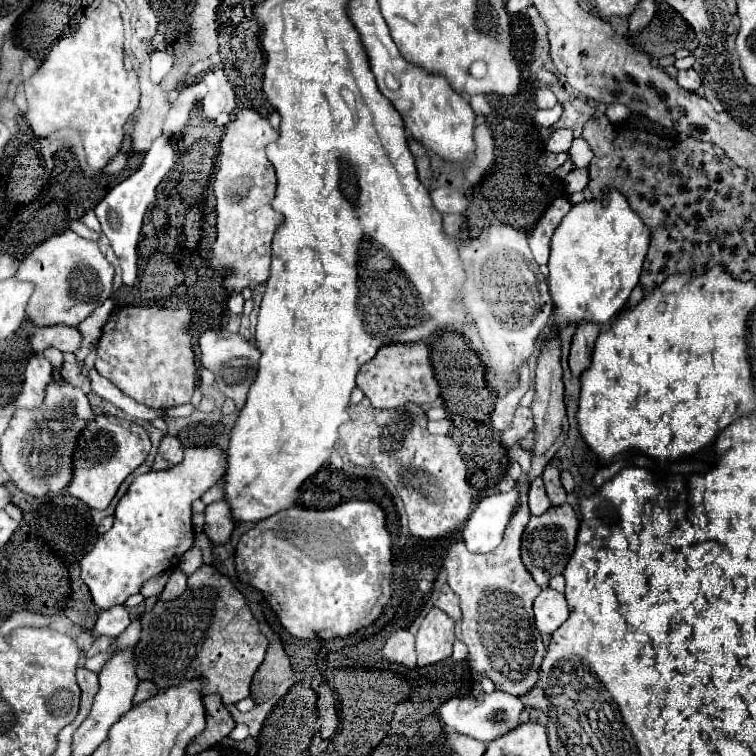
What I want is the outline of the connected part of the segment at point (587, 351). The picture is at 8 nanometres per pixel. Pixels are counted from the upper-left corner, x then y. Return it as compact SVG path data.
M592 321L580 323L576 327L576 333L572 337L572 347L570 347L570 371L574 377L580 377L584 369L588 369L596 337L600 333L600 325L592 325Z

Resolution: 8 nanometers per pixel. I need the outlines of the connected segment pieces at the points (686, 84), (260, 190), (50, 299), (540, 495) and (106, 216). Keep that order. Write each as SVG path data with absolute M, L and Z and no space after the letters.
M694 69L680 71L680 73L678 73L678 77L676 77L676 81L678 81L684 89L688 89L688 91L696 91L696 89L700 87L700 83L702 83L700 75L698 75L698 73L694 73Z
M240 109L220 141L214 171L216 237L212 241L210 265L228 271L222 283L230 295L240 293L244 287L254 289L270 273L272 237L282 217L270 205L276 191L276 173L266 157L266 145L278 139L280 120L276 111L266 117L254 109Z
M66 229L60 235L48 237L30 255L20 261L16 277L20 281L32 281L36 285L26 315L32 325L46 327L64 323L76 327L86 319L106 297L112 295L114 269L98 249L98 243L82 239L74 231Z
M542 477L534 479L532 485L530 485L530 493L528 493L528 505L530 505L530 511L532 515L542 515L550 509L550 499L544 491L544 483L542 483Z
M160 137L154 141L150 151L144 157L144 165L130 175L126 181L118 183L110 193L96 205L96 217L102 225L104 235L108 237L122 269L122 283L126 287L132 287L138 279L138 239L140 239L140 227L146 215L146 209L150 209L152 201L156 201L156 187L162 181L162 177L174 167L176 155L172 145L168 143L166 137Z

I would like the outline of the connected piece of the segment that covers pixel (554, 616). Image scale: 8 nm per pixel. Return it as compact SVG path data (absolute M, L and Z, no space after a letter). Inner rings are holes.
M546 587L534 599L534 617L540 633L554 633L568 619L568 605L562 593Z

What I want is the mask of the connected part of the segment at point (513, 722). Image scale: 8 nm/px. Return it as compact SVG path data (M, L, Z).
M494 691L494 693L482 693L478 699L474 697L464 697L464 699L448 699L442 707L440 707L440 715L442 715L442 721L456 729L458 733L464 733L468 737L474 737L478 741L484 741L484 743L490 743L498 737L502 737L504 733L508 733L510 729L518 727L522 721L524 721L524 705L520 701L520 697L514 697L514 695L508 695L504 691Z

